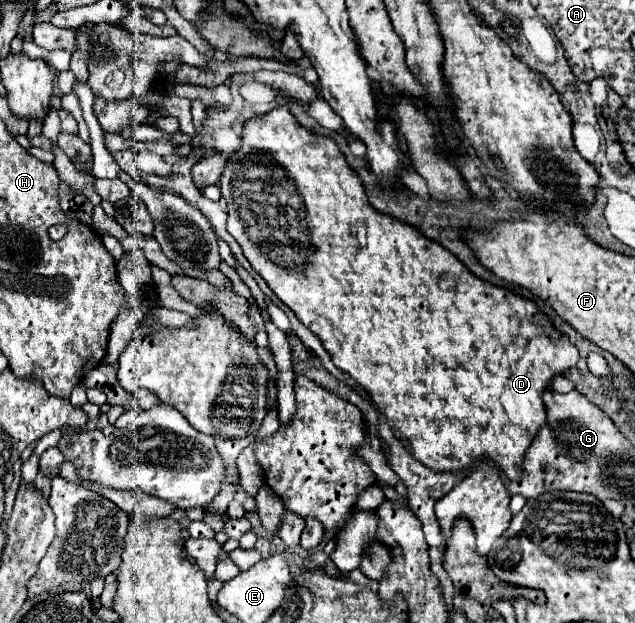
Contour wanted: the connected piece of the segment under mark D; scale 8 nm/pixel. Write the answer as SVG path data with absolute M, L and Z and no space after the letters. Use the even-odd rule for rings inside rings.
M276 106L268 114L262 114L262 116L256 116L256 118L250 118L244 122L242 144L234 154L230 154L218 186L220 186L222 198L228 204L228 228L226 230L240 244L248 262L268 282L270 290L290 310L294 310L298 320L306 328L310 328L314 334L320 336L324 348L328 350L328 354L332 354L332 362L340 370L348 372L370 394L374 404L386 416L390 428L394 428L408 442L410 454L416 460L420 460L424 466L428 466L436 472L450 472L450 470L468 468L478 456L484 454L486 458L494 460L510 480L518 480L522 476L524 452L532 444L532 438L538 434L540 426L546 422L542 394L550 386L550 380L556 374L562 374L564 370L572 368L578 362L576 346L570 342L570 338L566 334L562 334L554 328L552 320L536 306L536 302L526 300L526 306L524 306L524 298L516 296L514 292L510 292L506 288L498 288L486 280L480 280L452 252L442 248L438 242L428 240L414 226L378 212L368 202L358 174L348 166L348 162L346 162L344 154L338 150L336 142L332 138L324 138L324 136L316 136L316 134L308 132L290 114L290 110L286 106ZM442 272L448 272L448 280L456 282L450 290L438 288Z

